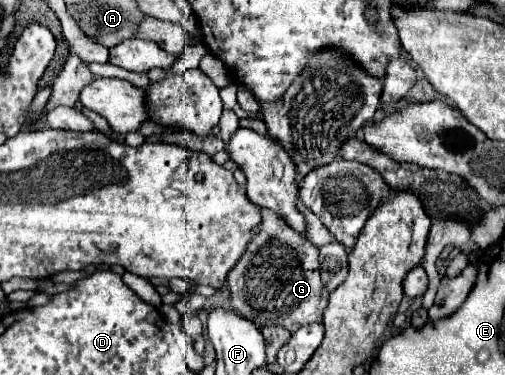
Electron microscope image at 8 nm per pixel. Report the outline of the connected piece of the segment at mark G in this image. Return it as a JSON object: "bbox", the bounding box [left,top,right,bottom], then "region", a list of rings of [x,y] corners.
{"bbox":[226,208,330,332],"region":[[[262,208],[262,228],[226,278],[230,306],[258,328],[282,326],[296,332],[304,324],[320,322],[330,292],[322,286],[318,266],[318,248],[294,234],[278,214]]]}

